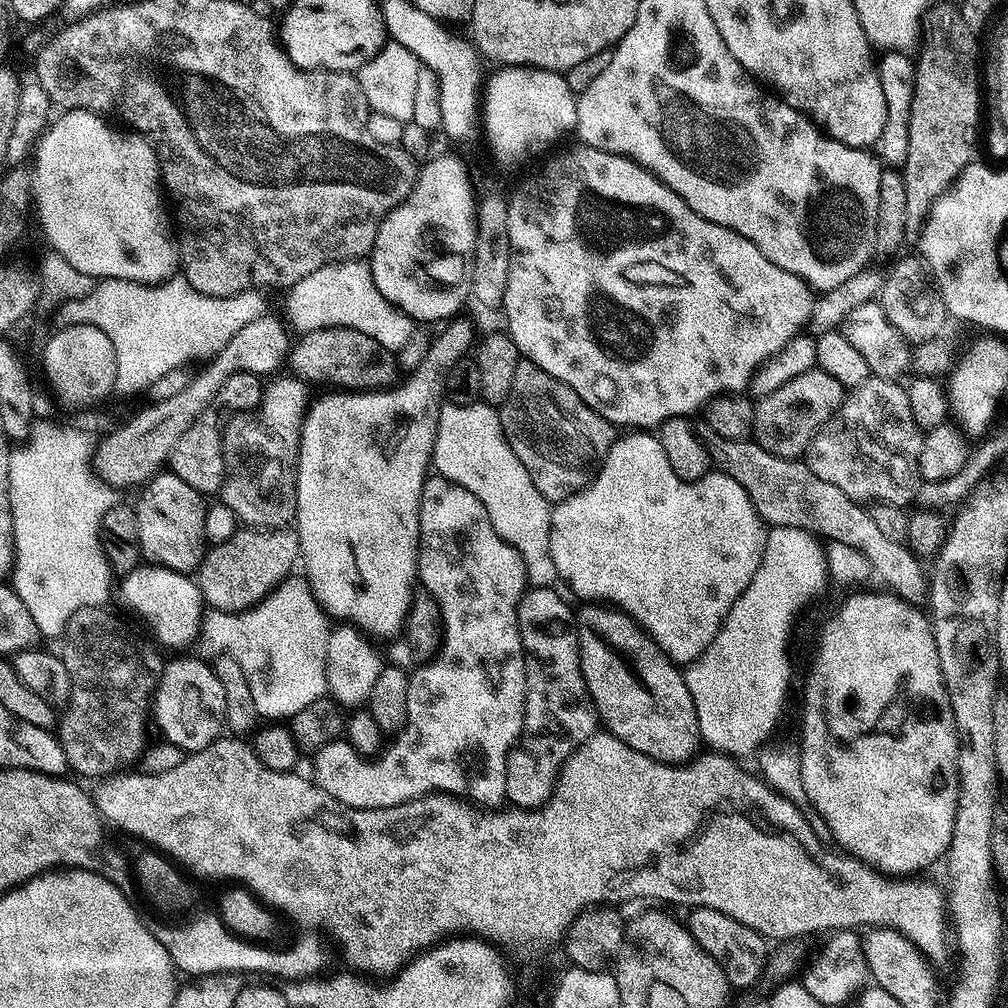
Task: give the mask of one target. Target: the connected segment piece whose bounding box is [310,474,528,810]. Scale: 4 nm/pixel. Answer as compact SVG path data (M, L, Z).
M439 474L429 475L422 486L420 495L420 509L418 510L418 522L420 523L420 553L416 559L416 571L418 573L419 583L425 590L432 595L434 602L438 602L440 613L444 619L444 638L440 642L440 650L436 657L430 661L421 663L420 668L414 671L408 677L408 693L406 694L406 722L399 732L395 733L396 740L387 745L381 751L380 755L372 758L359 756L348 744L347 739L341 738L331 740L326 746L322 746L314 753L316 760L312 764L311 779L330 798L342 802L347 808L365 808L374 810L375 808L389 808L398 806L407 800L416 800L420 796L429 794L447 794L449 796L461 797L476 806L500 806L506 800L506 762L508 761L508 752L519 741L524 730L524 699L526 698L526 666L524 665L524 647L522 638L518 630L518 618L516 611L520 605L520 599L524 597L526 585L528 584L528 575L526 566L514 550L500 537L498 530L490 526L490 514L486 514L486 506L478 502L470 490L458 486L458 482L450 482L446 477Z

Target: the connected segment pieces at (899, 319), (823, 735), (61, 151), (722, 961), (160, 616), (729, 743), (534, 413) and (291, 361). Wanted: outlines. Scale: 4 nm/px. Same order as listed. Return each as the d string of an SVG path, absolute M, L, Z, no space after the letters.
M915 255L903 256L895 261L897 264L889 270L888 276L886 272L883 277L878 302L886 318L890 320L890 326L894 326L894 330L907 340L909 345L915 346L937 339L943 333L940 331L943 330L944 323L949 323L950 317L944 308L944 299L940 297L940 293L935 287L928 285L927 288L924 285L925 265Z
M887 591L860 592L852 596L836 612L836 617L824 628L820 636L820 649L816 652L816 661L812 664L812 673L804 686L804 737L800 740L798 755L802 770L802 786L806 786L806 798L818 814L830 826L832 840L840 843L839 847L847 855L855 856L869 867L892 878L904 878L909 874L920 874L936 859L943 857L950 846L954 830L956 803L960 779L958 778L958 754L960 737L956 734L956 723L950 706L948 691L942 678L936 636L932 633L929 617L920 613L915 604L907 604L899 596Z
M73 108L57 115L49 123L45 133L40 137L34 148L34 160L36 168L32 172L32 191L34 193L34 212L40 215L40 228L44 236L49 240L51 251L57 252L76 270L82 274L105 280L133 280L139 284L158 284L161 280L171 280L177 275L180 268L180 246L174 235L174 228L168 225L168 216L164 213L164 200L162 195L162 165L156 157L156 149L153 141L147 136L140 135L135 130L123 130L119 132L107 124L103 115L95 112L87 112L81 108Z
M692 908L689 913L686 919L688 932L694 942L698 942L698 946L702 946L718 966L722 966L722 974L726 974L729 985L733 989L744 988L740 990L748 990L751 984L753 987L768 961L770 948L765 937L758 935L750 926L742 926L742 922L734 922L734 918L730 918L730 914L722 914L722 910Z
M141 564L127 573L123 580L125 602L150 626L159 645L178 648L197 639L204 603L199 585L189 575L160 565Z
M782 526L781 528L769 527L767 529L766 546L762 554L762 562L758 562L758 570L754 574L750 586L746 586L746 590L742 590L742 594L734 602L732 609L728 611L728 617L725 618L724 625L718 630L714 642L710 642L710 646L706 646L704 653L683 669L684 681L690 690L690 698L694 698L694 710L698 714L701 741L707 747L709 744L712 747L709 749L713 753L741 758L740 756L748 756L751 752L753 754L759 753L767 745L764 743L767 742L768 735L775 730L776 723L780 720L780 711L784 708L784 699L788 696L788 679L792 676L792 664L788 661L788 639L792 636L792 623L795 622L796 615L823 590L824 583L827 585L829 580L825 545L817 537L813 536L811 532L798 530L794 526Z
M523 358L518 362L518 370L514 370L514 382L510 386L508 400L499 405L498 411L510 450L514 450L518 462L526 466L526 474L530 474L534 486L538 486L538 494L542 494L542 498L546 498L553 506L578 494L586 485L592 483L600 473L600 466L612 449L612 443L618 439L617 425L586 406L582 398L578 398L578 394L570 390L570 386L558 382L558 378L550 378L546 370Z
M324 328L324 329L314 329L312 332L305 332L299 337L300 341L293 343L291 345L290 351L286 356L286 364L289 364L292 369L290 369L291 375L293 377L299 378L309 385L315 386L315 384L332 384L328 386L335 386L340 390L388 390L393 387L392 384L396 380L396 372L398 373L398 360L394 355L394 352L390 349L384 349L375 340L369 337L369 335L362 334L359 330L352 330L346 328Z

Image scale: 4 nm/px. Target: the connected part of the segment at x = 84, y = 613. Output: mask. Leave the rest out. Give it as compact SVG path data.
M86 606L75 612L66 622L62 643L58 654L70 670L72 689L58 720L58 739L69 769L77 777L95 778L131 769L149 743L144 723L149 723L150 701L164 675L166 660L160 657L161 649L131 632L104 606Z

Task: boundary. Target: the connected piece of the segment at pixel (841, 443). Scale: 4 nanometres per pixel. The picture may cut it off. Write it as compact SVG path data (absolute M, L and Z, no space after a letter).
M869 375L865 384L859 384L845 395L835 414L814 434L806 453L806 463L822 482L830 482L857 502L879 502L908 506L916 499L920 485L918 454L922 454L924 432L910 414L907 387L892 378Z

